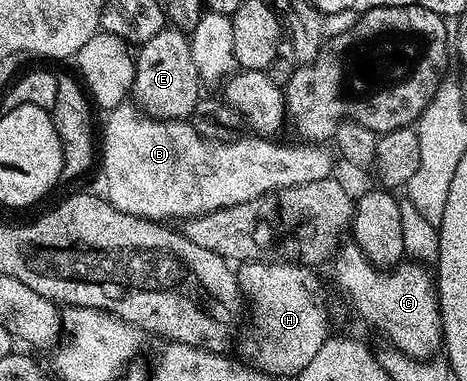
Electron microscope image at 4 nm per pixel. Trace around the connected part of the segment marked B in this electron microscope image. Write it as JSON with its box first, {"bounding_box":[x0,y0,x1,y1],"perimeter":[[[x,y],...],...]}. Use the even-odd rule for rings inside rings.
{"bounding_box":[102,103,338,222],"perimeter":[[[125,103],[119,105],[117,109],[111,110],[107,114],[108,122],[104,125],[104,137],[102,133],[102,161],[104,157],[104,185],[108,188],[106,192],[106,200],[114,206],[118,211],[129,213],[135,217],[147,217],[150,221],[167,222],[167,217],[180,217],[179,219],[187,219],[197,217],[203,213],[209,213],[215,209],[225,209],[226,207],[234,207],[238,203],[246,203],[250,199],[258,199],[263,197],[265,193],[274,193],[277,189],[285,189],[286,187],[298,187],[302,183],[314,183],[314,179],[326,179],[333,176],[332,169],[338,162],[338,157],[331,148],[327,149],[324,143],[298,143],[300,145],[279,145],[276,139],[269,139],[264,135],[244,135],[237,136],[234,141],[211,141],[206,139],[196,130],[195,124],[189,123],[184,119],[161,119],[153,117],[144,112],[139,105],[135,103]]]}

